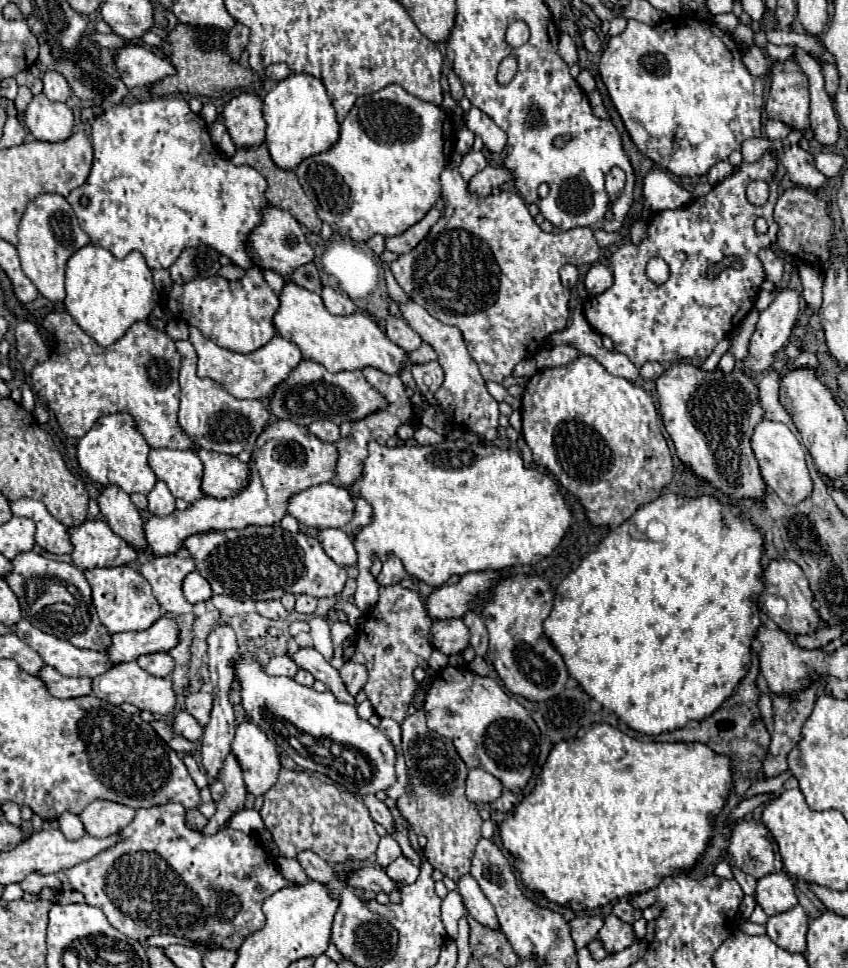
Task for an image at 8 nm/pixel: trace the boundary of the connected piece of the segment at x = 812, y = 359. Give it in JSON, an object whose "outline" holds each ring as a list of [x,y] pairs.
{"outline":[[[803,350],[803,354],[801,354],[799,358],[789,360],[789,364],[787,364],[787,368],[799,368],[799,366],[809,366],[809,368],[815,368],[815,370],[817,370],[817,374],[821,374],[821,372],[819,372],[819,362],[817,362],[817,356],[815,356],[813,352],[809,352],[809,350]]]}

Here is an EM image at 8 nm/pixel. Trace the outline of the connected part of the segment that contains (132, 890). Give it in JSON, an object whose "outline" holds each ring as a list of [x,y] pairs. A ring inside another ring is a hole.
{"outline":[[[177,802],[139,808],[123,834],[125,840],[121,844],[75,868],[63,870],[55,876],[43,876],[37,872],[27,874],[21,882],[23,892],[37,896],[43,888],[53,888],[57,892],[63,888],[77,890],[85,896],[89,906],[103,910],[113,928],[135,940],[145,940],[155,934],[175,934],[205,944],[213,940],[223,948],[237,950],[251,932],[257,932],[265,924],[265,916],[261,912],[265,898],[281,888],[295,886],[295,882],[281,876],[273,856],[257,838],[233,828],[223,828],[215,836],[203,836],[185,824],[185,808]]]}

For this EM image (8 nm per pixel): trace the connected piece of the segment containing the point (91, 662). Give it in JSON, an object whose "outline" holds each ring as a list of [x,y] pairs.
{"outline":[[[21,620],[17,624],[15,634],[23,642],[27,642],[43,658],[43,662],[47,666],[57,668],[63,676],[95,678],[97,674],[103,674],[113,666],[105,652],[75,648],[67,640],[59,640],[59,638],[55,638],[51,634],[39,632],[27,620]]]}

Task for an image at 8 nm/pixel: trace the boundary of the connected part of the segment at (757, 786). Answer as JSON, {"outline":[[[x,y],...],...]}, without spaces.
{"outline":[[[785,772],[785,774],[781,774],[781,776],[777,776],[777,778],[771,778],[771,780],[759,780],[759,782],[755,782],[755,784],[745,792],[743,798],[753,798],[753,796],[757,796],[757,794],[781,794],[781,792],[783,792],[783,782],[785,782],[789,776],[791,776],[791,774]]]}

